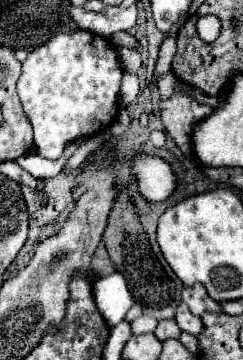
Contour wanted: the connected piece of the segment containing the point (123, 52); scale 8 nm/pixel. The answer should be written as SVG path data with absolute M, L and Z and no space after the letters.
M122 47L122 49L118 49L118 55L120 55L120 63L122 63L124 71L136 73L140 69L140 53L136 49Z

